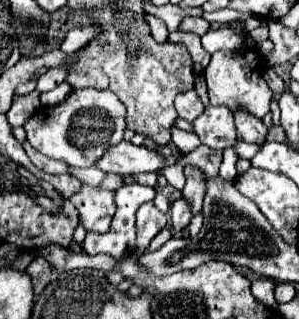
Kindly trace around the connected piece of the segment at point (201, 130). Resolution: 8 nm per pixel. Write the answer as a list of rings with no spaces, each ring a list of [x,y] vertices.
[[[206,106],[206,110],[192,122],[192,126],[200,142],[212,150],[224,150],[236,142],[234,114],[226,106]]]

